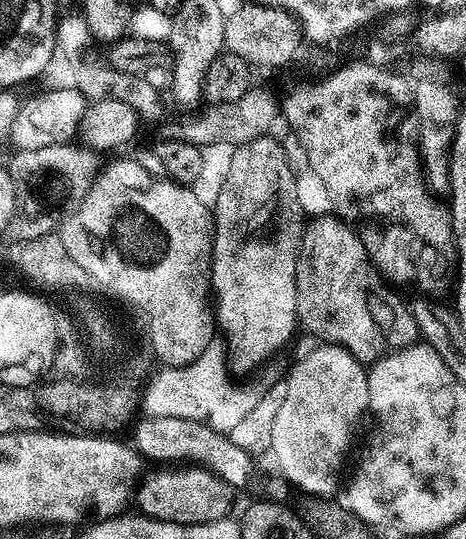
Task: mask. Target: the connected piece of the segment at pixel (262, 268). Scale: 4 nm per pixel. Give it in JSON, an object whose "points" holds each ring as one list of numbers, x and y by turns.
{"points":[[266,134,255,138,246,144,239,144,234,150,234,156,227,162,229,168,225,172,225,181,217,192,217,201,212,201,211,215,213,217,213,267,211,269,211,292,215,297,215,320,225,331,225,338,229,342,227,347,228,357,234,369,241,372,249,372,256,364,269,360,289,339,293,331,298,331,299,321,297,318,297,291,295,290,295,266,301,250,301,233,303,231,303,219,301,220,301,204,297,201,298,177,293,176,290,167,287,166,287,158,284,157,284,146,282,141,273,134]]}

